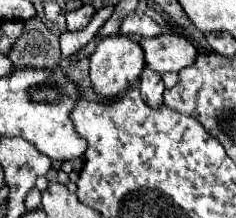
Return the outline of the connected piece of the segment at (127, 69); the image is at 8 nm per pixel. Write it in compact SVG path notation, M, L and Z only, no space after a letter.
M126 35L102 37L90 55L92 87L104 97L116 97L130 87L144 69L144 53L140 43Z

